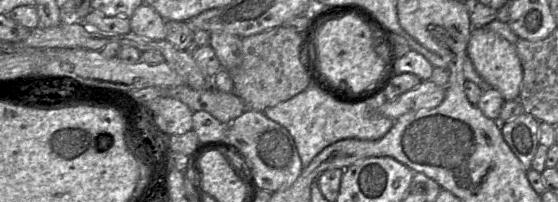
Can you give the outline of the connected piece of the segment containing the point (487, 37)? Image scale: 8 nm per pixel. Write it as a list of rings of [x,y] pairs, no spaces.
[[[473,27],[466,53],[478,74],[491,87],[498,90],[505,101],[519,98],[523,69],[514,44],[492,30],[484,27]]]

